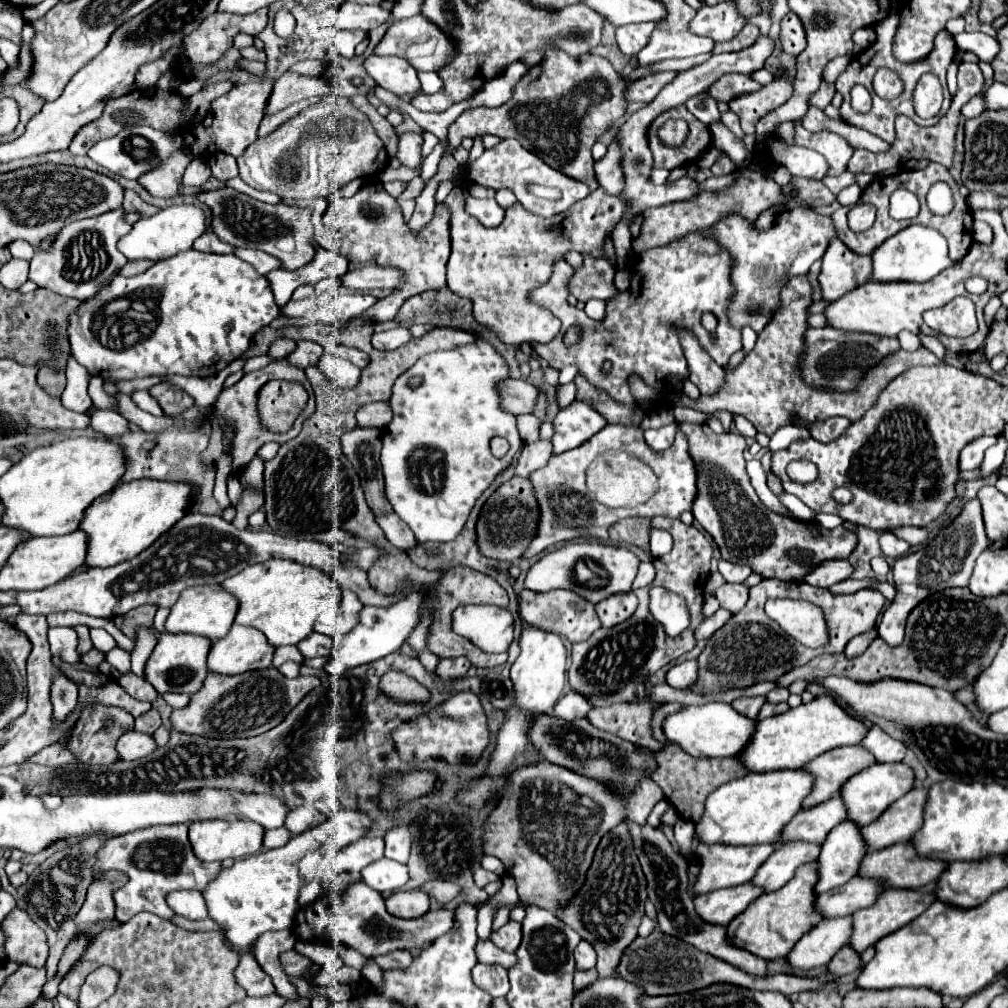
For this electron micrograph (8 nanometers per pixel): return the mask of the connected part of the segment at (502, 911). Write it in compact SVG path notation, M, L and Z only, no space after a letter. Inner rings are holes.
M518 900L518 904L514 904L514 906L500 906L500 908L496 908L496 912L494 912L494 922L492 922L492 930L502 928L502 926L510 920L510 910L516 908L516 906L528 906L528 904L524 904L522 900Z

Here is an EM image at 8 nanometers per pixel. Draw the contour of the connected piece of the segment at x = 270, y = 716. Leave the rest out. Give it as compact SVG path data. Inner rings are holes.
M276 668L236 676L208 674L204 686L192 696L190 704L182 710L174 710L170 720L174 730L186 734L200 734L208 738L250 738L278 726L288 712L318 684L320 680L316 676L296 676L290 680Z

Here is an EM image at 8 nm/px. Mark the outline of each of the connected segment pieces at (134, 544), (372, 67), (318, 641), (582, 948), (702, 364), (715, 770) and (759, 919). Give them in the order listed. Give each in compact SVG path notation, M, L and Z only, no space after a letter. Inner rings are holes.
M132 480L118 484L110 494L100 496L86 510L80 530L88 534L86 566L108 568L138 556L150 548L170 526L188 514L192 504L194 484L190 482L166 482L166 480Z
M372 54L366 62L364 68L368 74L376 80L378 86L386 88L388 92L396 96L416 96L422 92L418 72L414 66L410 66L406 60L398 56L376 56Z
M310 634L306 640L298 642L296 644L298 650L302 652L302 656L306 658L306 652L314 658L314 656L330 656L332 654L332 638L330 636L324 636L324 634ZM306 646L314 646L314 648L308 648Z
M582 940L582 942L576 946L574 958L576 958L576 968L580 968L580 970L586 970L586 968L594 968L594 966L596 966L594 946L590 946L586 940Z
M682 330L680 332L680 344L690 368L688 380L694 382L702 394L714 394L722 382L724 382L724 370L722 366L714 364L714 360L708 356L708 352L698 344L698 338L692 332Z
M678 703L662 704L656 712L654 712L654 720L652 720L652 728L654 728L654 738L658 738L660 742L664 742L664 750L660 752L650 752L652 756L656 756L658 760L658 770L650 776L666 794L666 800L678 810L678 816L690 822L698 822L698 816L702 816L702 808L706 802L706 796L710 796L710 792L714 792L714 788L722 786L724 782L742 778L748 774L746 766L740 760L734 758L692 758L690 754L682 752L682 748L676 748L672 744L666 742L666 736L662 732L662 722L666 716L682 710L684 706Z
M818 862L802 864L802 868L796 870L794 878L788 880L780 890L766 892L760 898L756 898L742 914L738 914L730 924L728 932L732 932L732 942L740 948L764 958L786 958L790 948L810 930L814 924L818 924L822 918L818 912L814 912L814 884L818 880Z

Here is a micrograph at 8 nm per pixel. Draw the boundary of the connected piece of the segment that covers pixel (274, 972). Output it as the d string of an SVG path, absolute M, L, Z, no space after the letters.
M280 930L280 932L264 932L256 944L254 944L254 956L258 960L258 964L262 966L262 970L272 978L274 986L276 986L276 992L280 996L284 996L286 1000L296 1000L298 994L296 994L296 988L294 984L288 980L288 976L284 974L282 966L280 966L280 954L284 950L290 950L294 948L296 940L292 936L290 930Z

